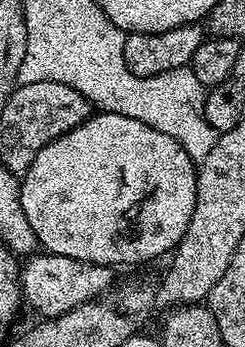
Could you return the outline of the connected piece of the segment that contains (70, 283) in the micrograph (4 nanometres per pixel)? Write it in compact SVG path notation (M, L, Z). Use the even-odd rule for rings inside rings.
M36 253L22 264L19 285L23 289L26 306L40 311L43 319L56 319L86 303L92 303L98 295L104 295L113 286L112 268L101 263L86 263L73 257L61 257L50 253Z

